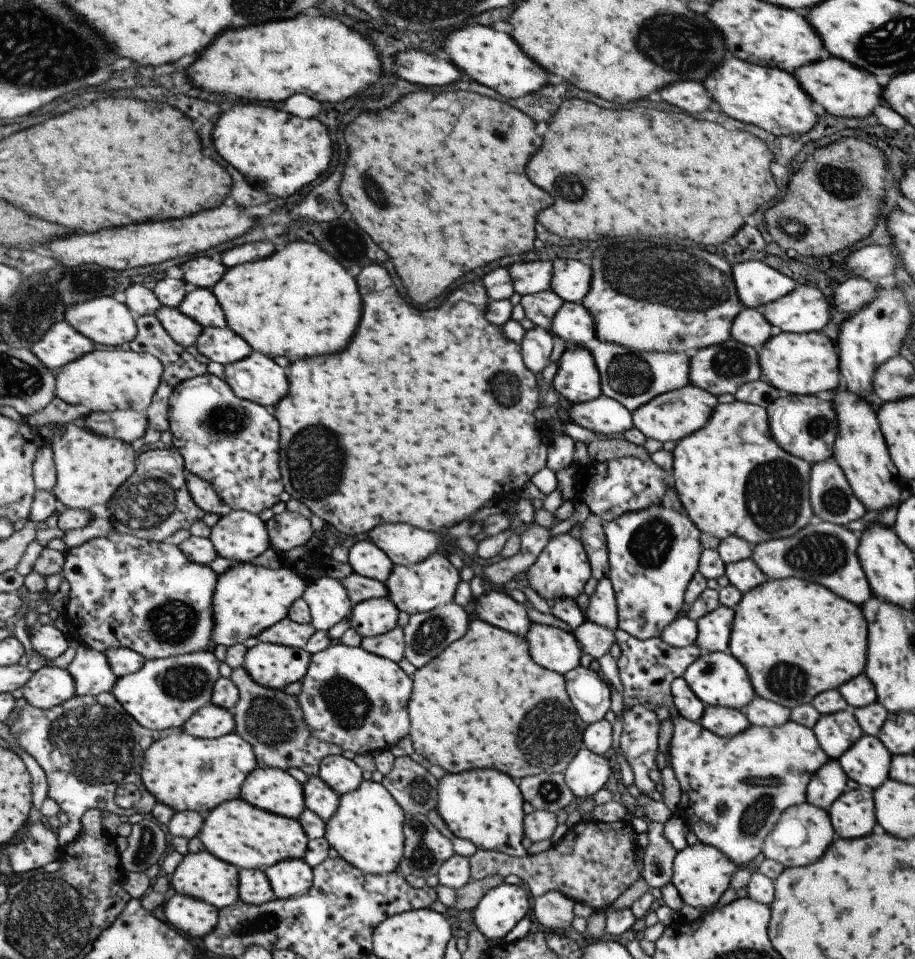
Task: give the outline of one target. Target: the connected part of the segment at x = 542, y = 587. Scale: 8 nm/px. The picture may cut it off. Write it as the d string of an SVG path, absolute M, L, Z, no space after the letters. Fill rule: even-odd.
M569 533L549 537L536 562L521 576L522 582L532 588L546 603L555 599L573 599L583 591L583 585L591 577L590 566L581 541Z

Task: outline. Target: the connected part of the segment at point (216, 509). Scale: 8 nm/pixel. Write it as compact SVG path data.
M187 472L187 486L193 500L205 512L217 514L219 517L228 515L232 508L217 494L216 488L200 476Z

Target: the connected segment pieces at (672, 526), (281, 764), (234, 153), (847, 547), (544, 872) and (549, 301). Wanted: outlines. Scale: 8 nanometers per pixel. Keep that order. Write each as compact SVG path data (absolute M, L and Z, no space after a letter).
M651 505L640 511L624 512L613 520L600 520L608 554L607 580L611 583L616 602L617 626L629 636L639 640L659 637L661 631L675 620L679 610L685 608L684 592L695 574L702 548L700 530L688 515L671 507Z
M242 665L232 671L229 677L240 690L240 699L233 713L236 720L235 730L242 736L258 755L259 767L275 767L289 770L301 769L306 774L320 774L322 760L329 755L343 754L343 748L319 740L310 731L298 697L284 690L265 688L247 672Z
M237 104L225 112L213 132L217 152L233 164L247 182L271 196L293 196L327 174L333 156L333 140L327 126L317 120L289 116L261 104Z
M820 521L815 526L805 525L789 538L766 540L751 547L749 558L767 580L801 578L824 586L828 591L858 607L872 594L856 557L858 534L844 526Z
M583 821L568 827L563 838L552 844L547 850L534 855L526 854L522 857L510 857L497 851L476 851L468 858L470 866L470 880L479 880L486 876L497 875L505 878L508 874L515 874L521 882L530 898L541 896L549 891L563 893L568 899L589 905L595 911L601 911L609 905L625 890L631 886L639 876L635 868L633 853L636 847L635 833L630 821L615 821L602 823L601 821Z
M550 289L523 295L520 299L524 317L531 320L535 326L544 328L550 334L549 321L559 310L563 301Z

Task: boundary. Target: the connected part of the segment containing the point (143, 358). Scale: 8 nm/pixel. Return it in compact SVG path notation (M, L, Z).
M131 348L96 350L56 372L56 396L69 404L82 406L87 412L135 409L146 413L162 383L164 371L162 360L151 353L138 353Z

